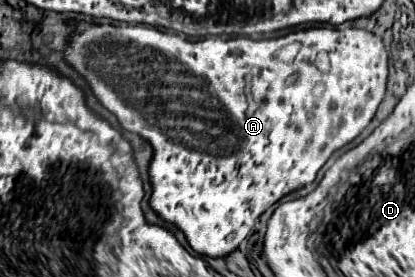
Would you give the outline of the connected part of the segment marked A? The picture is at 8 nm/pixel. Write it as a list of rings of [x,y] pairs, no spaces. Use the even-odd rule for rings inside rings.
[[[75,23],[75,33],[71,37],[71,47],[67,49],[67,61],[87,79],[93,93],[101,101],[103,107],[107,107],[111,113],[117,115],[123,129],[139,133],[143,139],[147,139],[153,149],[153,161],[149,167],[151,183],[153,183],[153,195],[151,195],[151,207],[169,223],[175,223],[187,237],[189,245],[207,257],[225,257],[237,245],[249,235],[255,219],[269,209],[273,203],[277,203],[281,197],[289,195],[295,189],[301,189],[303,185],[311,183],[317,175],[317,171],[325,165],[325,161],[331,157],[333,151],[353,141],[371,121],[375,115],[383,93],[387,85],[387,51],[383,47],[383,41],[365,31],[365,29],[335,29],[335,27],[311,27],[303,31],[289,33],[279,39],[249,39],[249,37],[205,37],[205,39],[189,39],[181,33],[169,33],[169,31],[157,31],[149,25],[87,25],[87,23]],[[299,43],[301,49],[293,59],[293,65],[283,65],[275,61],[275,53],[289,45]],[[285,77],[291,77],[293,83],[285,85]]]

